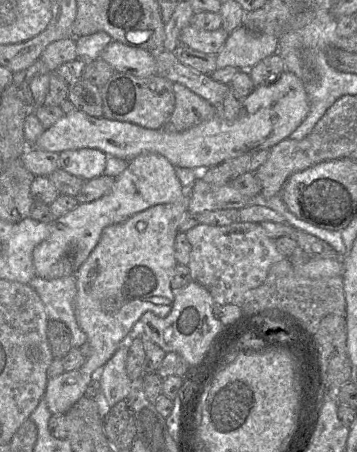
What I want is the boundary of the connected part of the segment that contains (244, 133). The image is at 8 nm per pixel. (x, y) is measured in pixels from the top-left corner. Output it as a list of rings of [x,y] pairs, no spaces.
[[[289,71],[283,72],[275,81],[256,86],[256,88],[241,101],[241,109],[233,120],[221,118],[218,114],[181,132],[169,132],[163,128],[149,129],[130,122],[93,117],[85,112],[74,110],[65,113],[52,126],[46,128],[33,146],[50,151],[61,152],[70,149],[96,148],[107,156],[118,157],[127,161],[143,153],[156,153],[167,158],[175,167],[204,170],[225,160],[243,154],[255,154],[262,149],[270,149],[278,142],[288,139],[297,129],[310,111],[310,104],[302,81]]]

